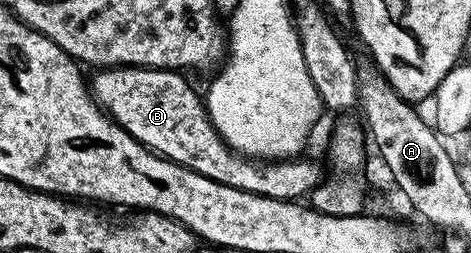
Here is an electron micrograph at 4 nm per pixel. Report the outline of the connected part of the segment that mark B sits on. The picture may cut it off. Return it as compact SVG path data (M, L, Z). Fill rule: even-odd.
M114 66L97 69L93 74L96 74L90 78L93 98L134 140L179 166L218 180L218 184L267 198L300 200L311 195L325 177L326 170L305 156L291 160L253 160L237 156L208 119L205 99L196 95L183 73L142 66Z

